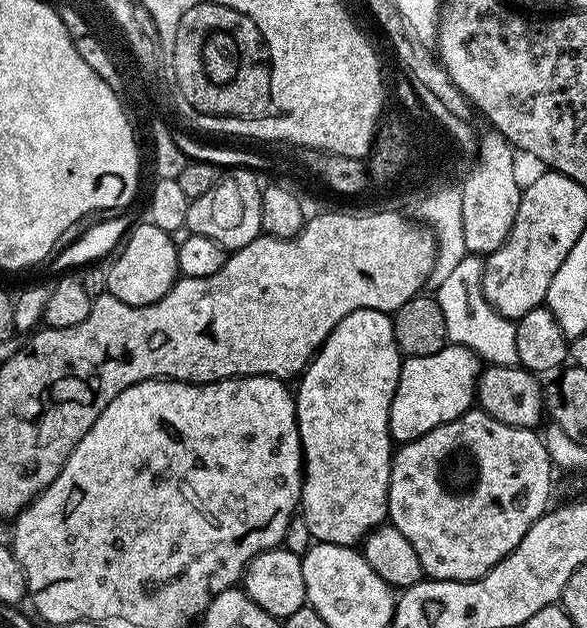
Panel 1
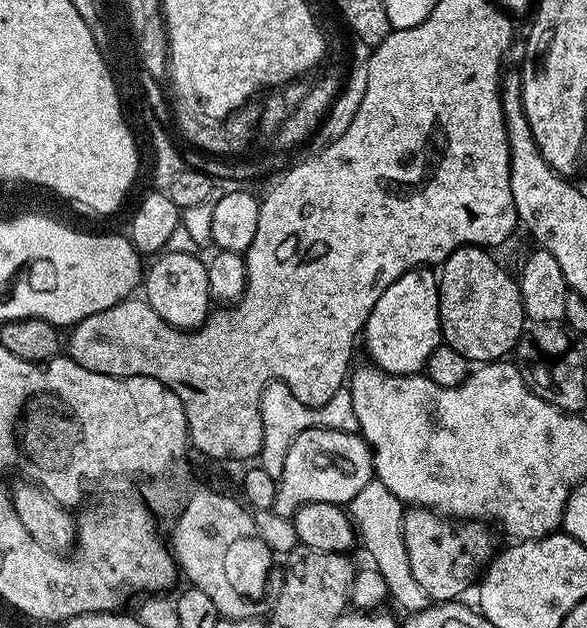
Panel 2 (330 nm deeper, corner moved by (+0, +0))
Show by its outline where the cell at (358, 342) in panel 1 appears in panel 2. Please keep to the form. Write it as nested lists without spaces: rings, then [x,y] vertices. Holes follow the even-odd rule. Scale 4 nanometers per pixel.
[[[431,267],[411,268],[402,278],[398,278],[390,286],[386,286],[386,294],[374,302],[374,310],[370,310],[370,318],[364,323],[362,348],[368,351],[367,359],[383,372],[395,376],[414,376],[423,373],[428,366],[430,354],[441,344],[439,322],[439,286],[438,276]]]

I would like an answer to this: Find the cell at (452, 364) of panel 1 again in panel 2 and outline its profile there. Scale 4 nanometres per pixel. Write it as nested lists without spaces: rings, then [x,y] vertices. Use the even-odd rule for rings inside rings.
[[[328,428],[306,429],[294,438],[293,444],[286,450],[282,472],[276,481],[274,510],[278,515],[291,518],[301,504],[310,502],[346,506],[354,494],[358,494],[358,490],[372,479],[372,447],[363,436]]]

